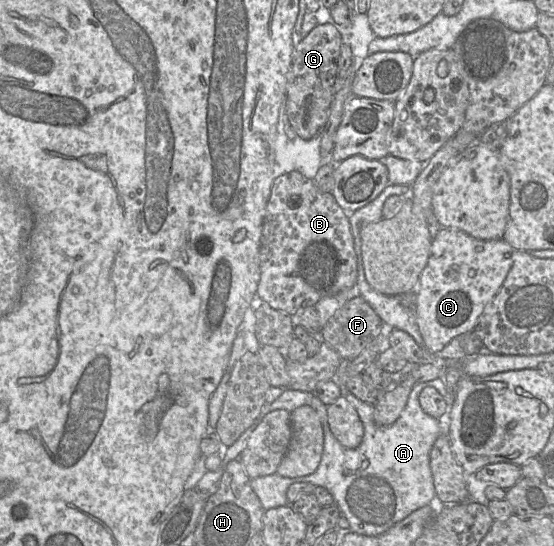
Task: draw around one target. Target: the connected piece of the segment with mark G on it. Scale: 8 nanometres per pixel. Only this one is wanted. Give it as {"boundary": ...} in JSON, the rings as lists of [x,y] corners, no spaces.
{"boundary":[[[321,24],[305,36],[293,49],[286,85],[285,110],[299,138],[309,140],[326,125],[335,95],[342,36],[333,24]]]}

